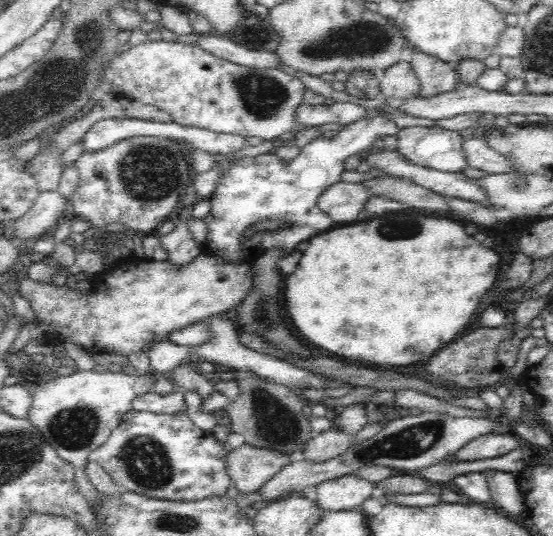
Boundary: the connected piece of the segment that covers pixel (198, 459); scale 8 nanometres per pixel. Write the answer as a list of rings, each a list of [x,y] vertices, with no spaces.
[[[127,412],[119,426],[111,432],[107,442],[91,453],[88,461],[101,465],[111,480],[121,490],[145,495],[154,499],[185,502],[225,495],[229,488],[229,475],[225,471],[226,451],[213,432],[197,428],[185,412],[177,414],[152,414],[151,412]]]

